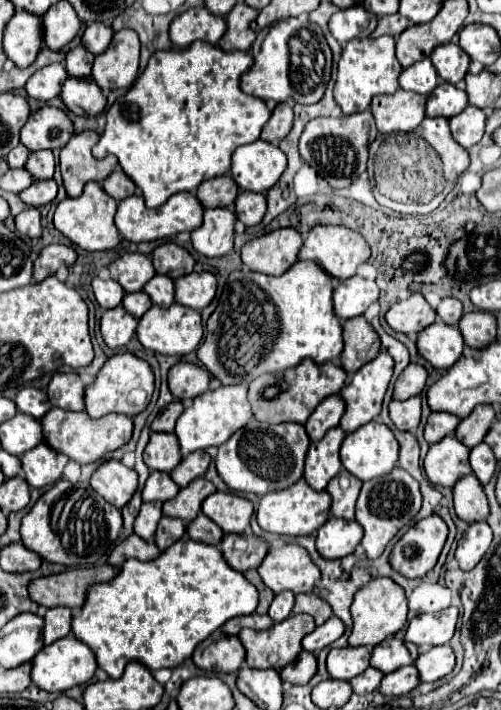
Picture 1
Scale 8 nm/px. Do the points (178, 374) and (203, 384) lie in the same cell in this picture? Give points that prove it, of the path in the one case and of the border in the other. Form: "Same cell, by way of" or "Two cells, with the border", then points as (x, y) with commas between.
Same cell, by way of (183, 372)

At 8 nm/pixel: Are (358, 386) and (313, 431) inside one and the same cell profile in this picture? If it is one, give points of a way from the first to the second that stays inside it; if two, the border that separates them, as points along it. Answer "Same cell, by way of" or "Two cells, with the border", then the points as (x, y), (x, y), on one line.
Two cells, with the border (339, 394), (343, 398), (343, 401), (345, 402), (345, 414), (341, 417), (339, 426)

